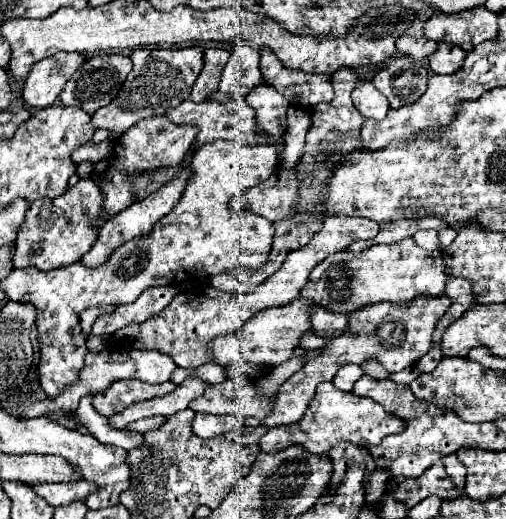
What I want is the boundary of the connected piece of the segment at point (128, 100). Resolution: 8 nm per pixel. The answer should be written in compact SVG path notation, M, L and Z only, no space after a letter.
M188 47L188 49L136 49L130 55L134 67L128 73L128 79L124 81L116 101L112 105L96 111L92 115L92 125L96 129L108 129L112 131L114 139L118 139L122 133L126 133L136 121L152 117L152 115L164 115L168 109L178 107L182 101L190 97L192 85L198 79L204 63L204 53L200 47Z

